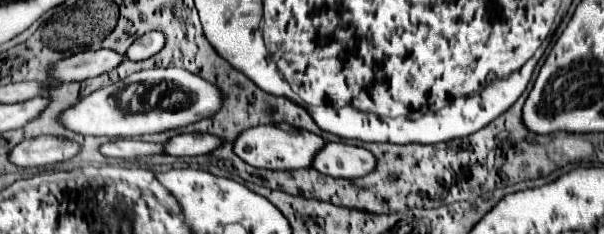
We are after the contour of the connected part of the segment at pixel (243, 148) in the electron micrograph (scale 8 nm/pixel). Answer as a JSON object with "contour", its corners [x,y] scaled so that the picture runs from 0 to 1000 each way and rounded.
{"contour":[[[474,526],[460,534],[427,534],[401,560],[387,603],[387,654],[411,705],[430,714],[430,722],[503,722],[513,714],[513,679],[520,671],[520,645],[533,628],[533,585],[480,543]]]}

